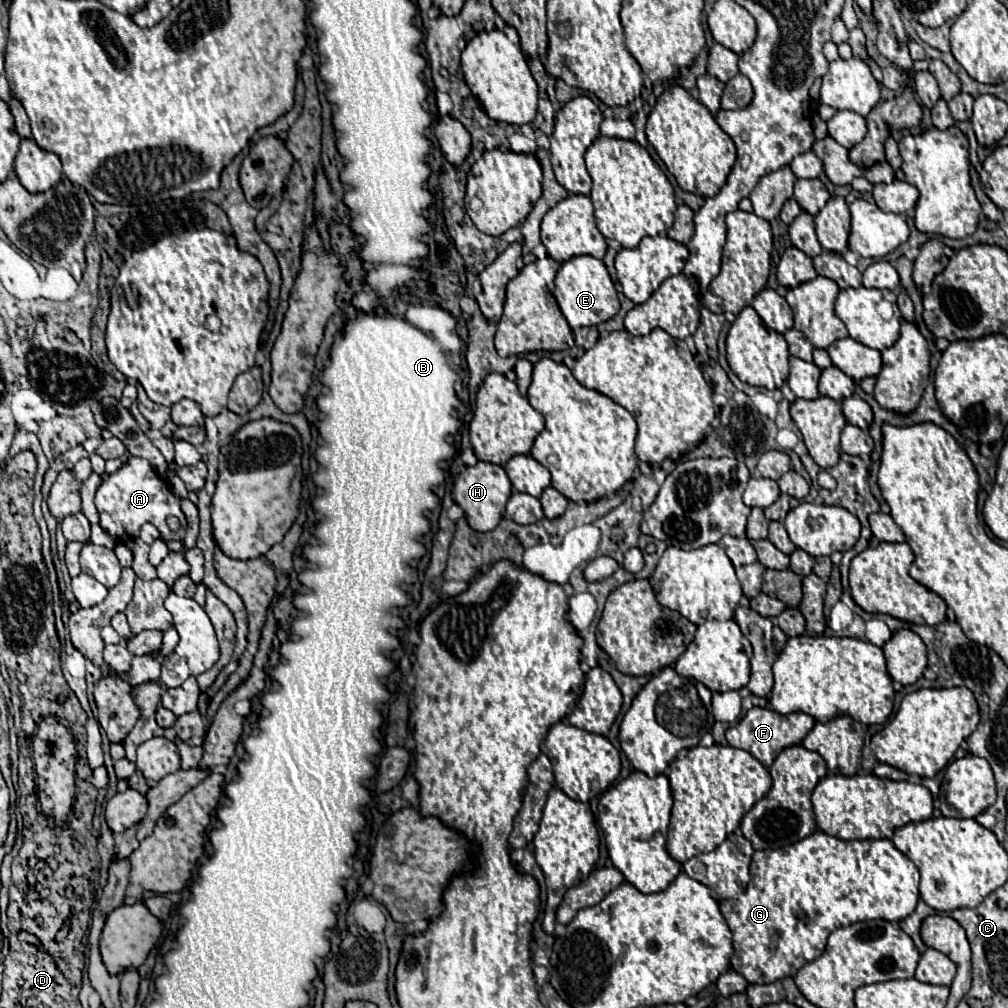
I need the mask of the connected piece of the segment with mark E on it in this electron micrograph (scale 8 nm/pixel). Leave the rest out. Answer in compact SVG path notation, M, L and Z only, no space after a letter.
M575 256L565 264L561 264L561 270L555 276L553 294L571 328L597 326L619 312L617 290L607 272L607 266L603 264L603 260L597 260L593 256Z

